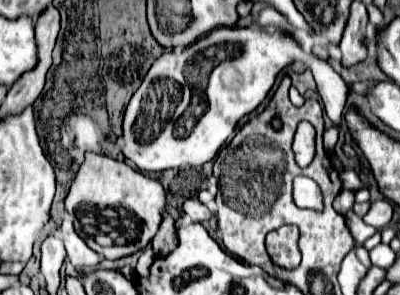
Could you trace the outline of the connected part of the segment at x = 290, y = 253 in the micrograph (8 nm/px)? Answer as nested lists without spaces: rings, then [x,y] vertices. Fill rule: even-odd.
[[[284,225],[266,236],[266,250],[274,264],[282,268],[295,268],[301,260],[298,247],[299,229],[295,225]]]

